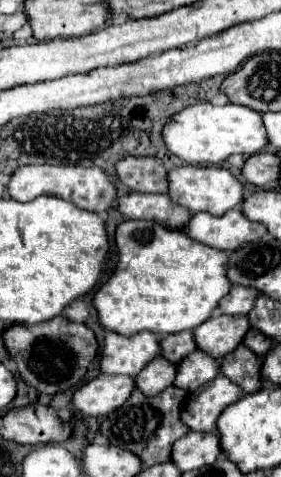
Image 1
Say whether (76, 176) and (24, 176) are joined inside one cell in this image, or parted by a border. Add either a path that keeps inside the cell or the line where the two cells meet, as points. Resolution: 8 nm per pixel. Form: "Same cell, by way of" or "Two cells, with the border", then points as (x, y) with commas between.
Same cell, by way of (50, 180)

